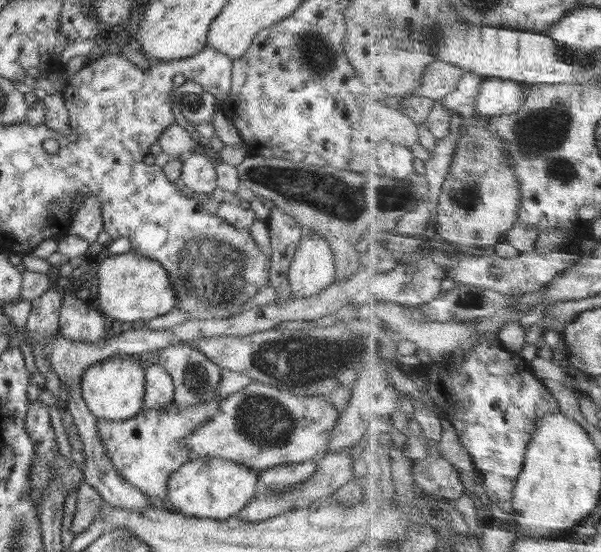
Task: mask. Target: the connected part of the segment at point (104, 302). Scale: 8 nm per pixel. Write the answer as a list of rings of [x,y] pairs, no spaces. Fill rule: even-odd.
[[[133,251],[110,255],[96,264],[98,276],[97,299],[103,317],[135,325],[162,316],[179,308],[179,297],[172,287],[168,272],[158,261]]]

